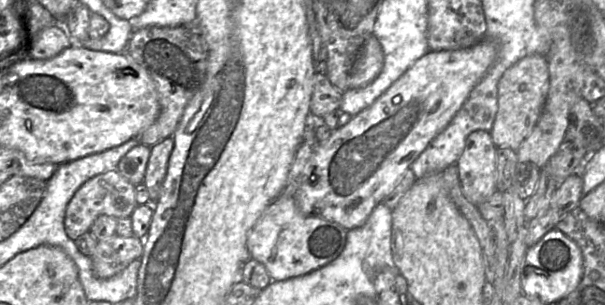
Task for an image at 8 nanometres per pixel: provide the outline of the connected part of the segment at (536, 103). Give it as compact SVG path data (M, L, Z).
M528 55L505 71L498 83L498 110L490 133L497 148L517 151L541 116L549 86L548 60L542 55Z

